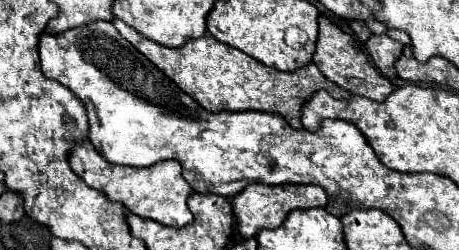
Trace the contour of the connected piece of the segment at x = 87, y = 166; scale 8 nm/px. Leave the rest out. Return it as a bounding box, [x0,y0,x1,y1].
[69,139,193,227]

